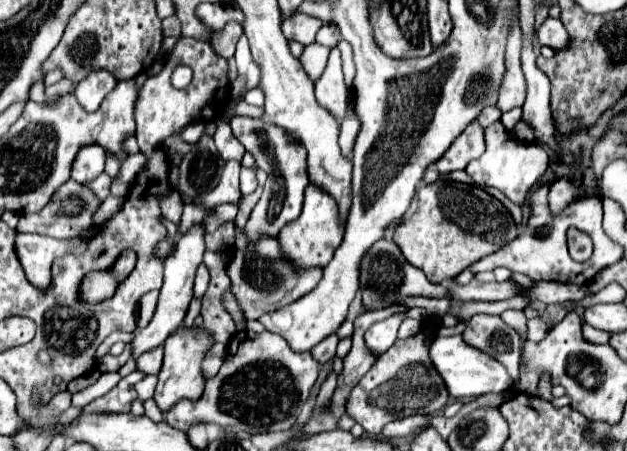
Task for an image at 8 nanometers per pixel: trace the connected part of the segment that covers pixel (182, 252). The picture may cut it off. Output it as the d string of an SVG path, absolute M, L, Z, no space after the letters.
M197 223L189 231L181 233L181 237L175 243L175 251L165 259L165 281L161 287L159 303L157 303L157 309L155 309L151 323L145 329L137 329L135 339L131 341L133 359L163 345L167 341L167 337L173 335L175 329L181 327L181 321L187 313L191 299L193 299L193 279L195 279L195 271L197 271L199 263L203 261L203 253L205 253L205 225Z

